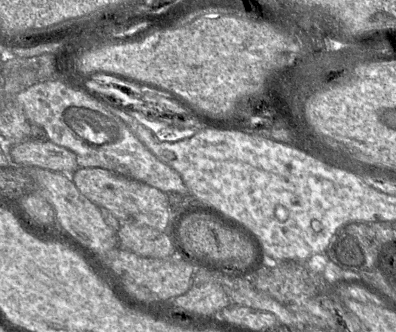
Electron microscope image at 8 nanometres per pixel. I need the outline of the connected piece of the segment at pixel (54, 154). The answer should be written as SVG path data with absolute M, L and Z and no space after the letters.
M27 139L16 143L11 146L10 157L19 166L42 168L67 175L78 169L76 155L49 140Z

